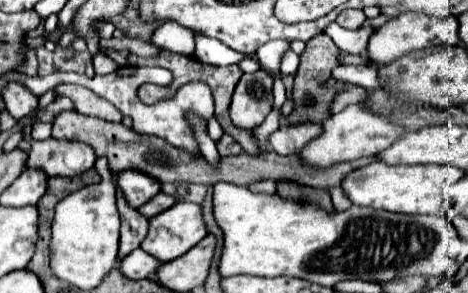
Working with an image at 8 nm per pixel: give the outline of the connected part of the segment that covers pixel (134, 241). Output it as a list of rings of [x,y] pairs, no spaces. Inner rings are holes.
[[[118,191],[118,213],[120,213],[120,253],[118,253],[118,261],[128,255],[130,251],[134,251],[136,247],[140,247],[142,239],[148,233],[148,219],[142,217],[136,209],[128,207],[128,203],[124,201],[122,193]]]

